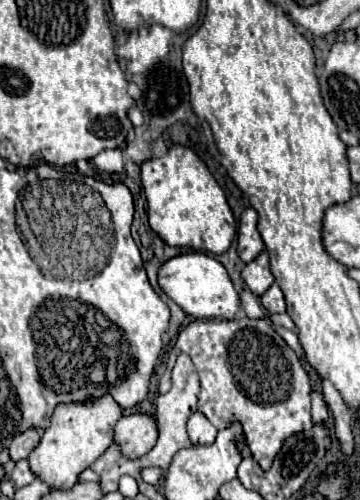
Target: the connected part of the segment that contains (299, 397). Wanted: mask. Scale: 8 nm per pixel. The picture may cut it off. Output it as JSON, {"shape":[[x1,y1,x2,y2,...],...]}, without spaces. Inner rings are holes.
{"shape":[[241,316,233,320,193,320,187,324,169,352,167,368,159,380,159,394,165,394,167,386,171,386,171,368,179,354,189,354,191,360,199,356,195,362,201,378,199,412,217,428,225,428,237,418,247,436,249,450,263,470,271,466,287,436,313,426,309,376,295,352,273,330,269,318,253,320]]}

